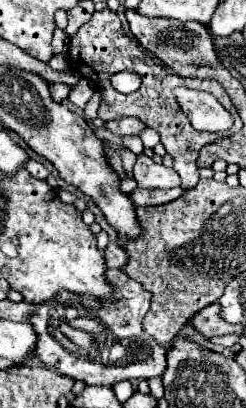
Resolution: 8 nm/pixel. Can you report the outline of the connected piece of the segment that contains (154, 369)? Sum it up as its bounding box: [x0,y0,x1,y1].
[29,270,167,386]

